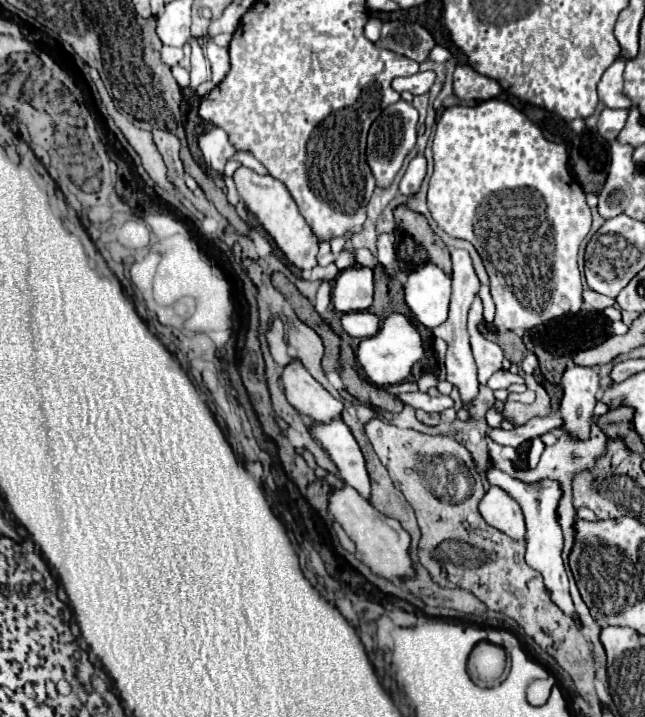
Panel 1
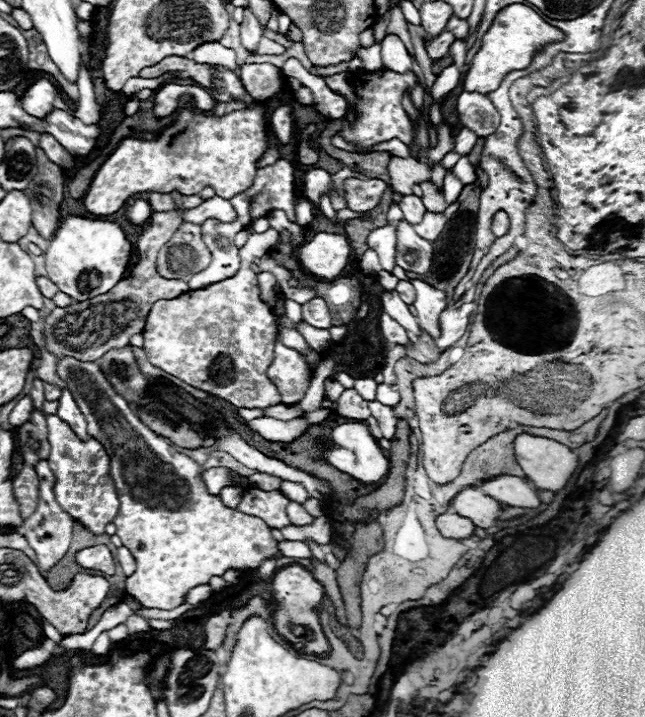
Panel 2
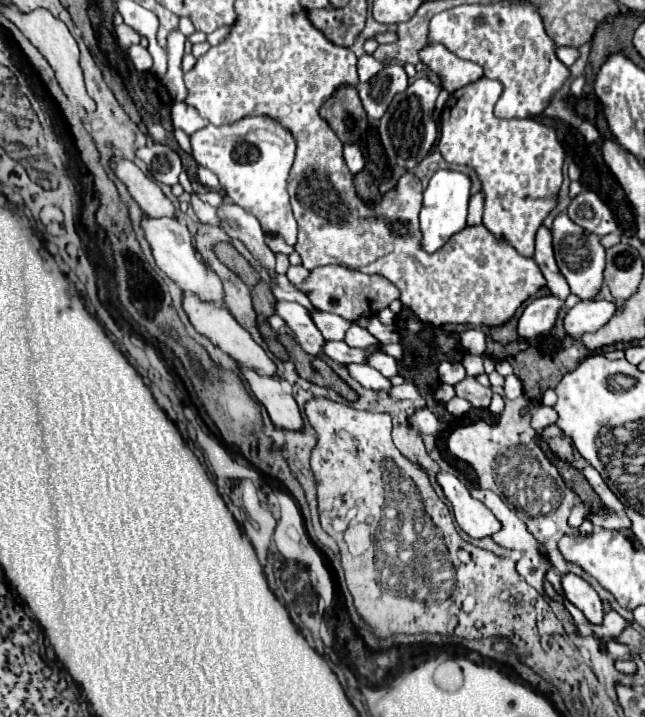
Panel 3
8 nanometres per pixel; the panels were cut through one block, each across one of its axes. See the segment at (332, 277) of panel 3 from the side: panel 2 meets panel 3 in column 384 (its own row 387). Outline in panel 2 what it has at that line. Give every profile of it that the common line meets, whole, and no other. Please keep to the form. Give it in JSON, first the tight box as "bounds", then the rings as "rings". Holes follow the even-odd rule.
{"bounds":[268,336,312,404],"rings":[[[276,336],[276,338],[278,338],[276,352],[274,352],[274,360],[268,368],[268,378],[280,388],[284,404],[296,404],[302,400],[302,396],[310,384],[312,370],[296,350],[286,348],[280,342],[280,336]]]}

